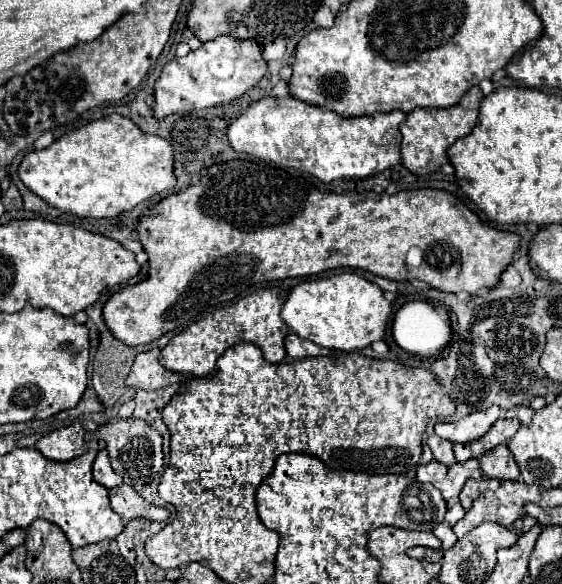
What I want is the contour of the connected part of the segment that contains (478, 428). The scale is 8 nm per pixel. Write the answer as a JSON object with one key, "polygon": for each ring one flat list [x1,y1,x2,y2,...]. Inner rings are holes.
{"polygon":[[489,407,487,411,471,413,455,423,437,423,435,433,451,443,469,443,483,437,491,429,491,425,499,419,499,413,501,413,499,407]]}

